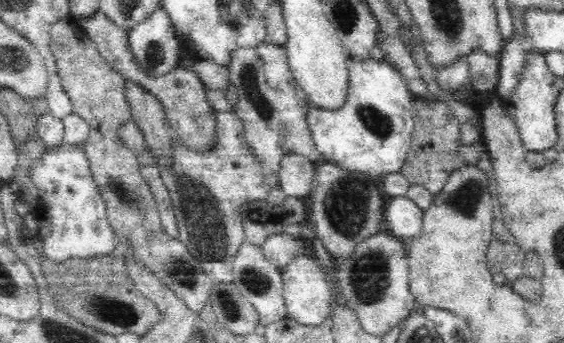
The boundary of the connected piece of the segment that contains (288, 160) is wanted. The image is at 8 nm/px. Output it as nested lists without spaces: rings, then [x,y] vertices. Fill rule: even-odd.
[[[287,154],[280,160],[278,184],[289,197],[307,197],[316,175],[316,163],[301,154]]]

